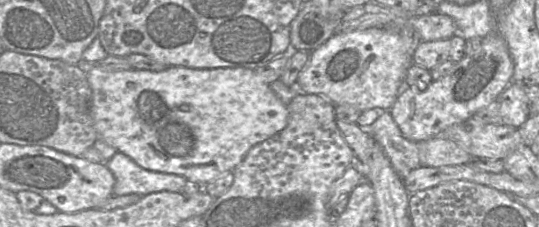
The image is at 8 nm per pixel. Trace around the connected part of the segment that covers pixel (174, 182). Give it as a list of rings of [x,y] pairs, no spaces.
[[[119,152],[104,163],[115,178],[114,196],[137,194],[143,197],[164,191],[185,193],[189,182],[183,176],[143,169],[128,156]]]

